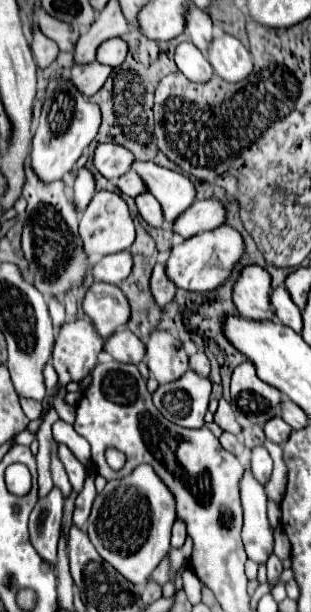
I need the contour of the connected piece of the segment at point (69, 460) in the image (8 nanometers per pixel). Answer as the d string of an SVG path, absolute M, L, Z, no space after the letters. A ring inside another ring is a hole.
M57 444L57 458L63 462L71 486L79 492L83 488L83 480L85 480L85 466L71 454L71 450L65 444Z

